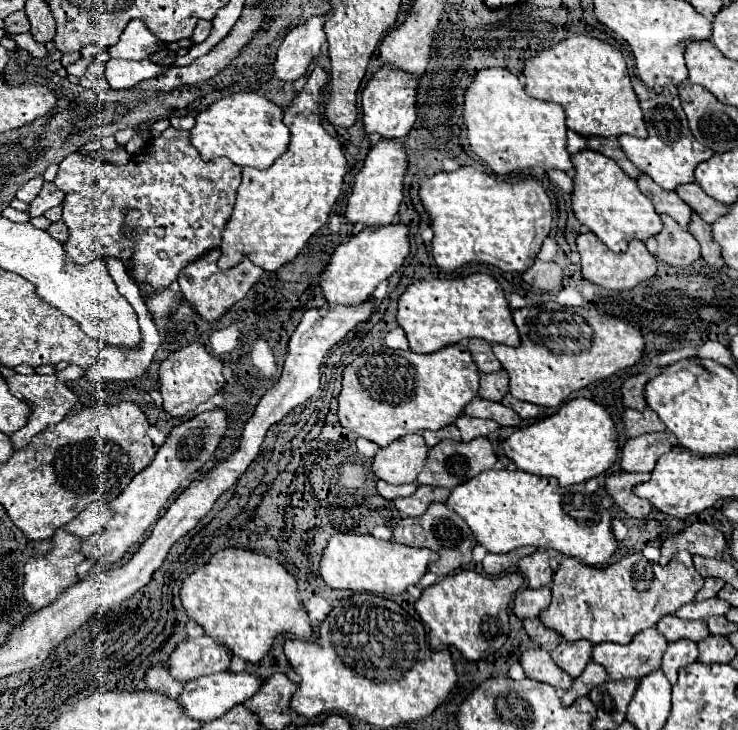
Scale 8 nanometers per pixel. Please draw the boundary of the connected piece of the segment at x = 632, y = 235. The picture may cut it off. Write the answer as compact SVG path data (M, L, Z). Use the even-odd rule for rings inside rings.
M582 150L572 156L572 162L576 170L572 210L576 218L586 224L612 252L626 252L632 240L646 242L662 230L662 218L656 214L652 202L614 160L594 150Z

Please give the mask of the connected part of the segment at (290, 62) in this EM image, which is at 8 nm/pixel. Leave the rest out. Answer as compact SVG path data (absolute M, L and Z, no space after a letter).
M326 16L310 18L306 24L296 26L284 38L276 54L276 76L280 80L298 80L306 74L310 62L320 54L326 34L324 34Z

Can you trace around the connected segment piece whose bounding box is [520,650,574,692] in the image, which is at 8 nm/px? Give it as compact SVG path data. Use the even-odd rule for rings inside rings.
M526 650L520 656L520 664L528 678L550 684L558 692L566 692L574 684L574 678L570 678L562 668L558 668L546 650Z

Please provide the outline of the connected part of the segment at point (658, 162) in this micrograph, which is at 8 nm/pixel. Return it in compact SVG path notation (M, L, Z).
M668 90L664 94L658 94L650 100L640 102L644 120L648 126L648 138L632 138L632 136L620 136L620 146L624 148L628 160L638 166L644 174L648 174L656 184L660 184L664 190L674 192L678 186L694 182L694 170L700 162L708 160L714 152L710 148L704 148L700 142L694 140L686 114L680 106L680 98L670 98Z

